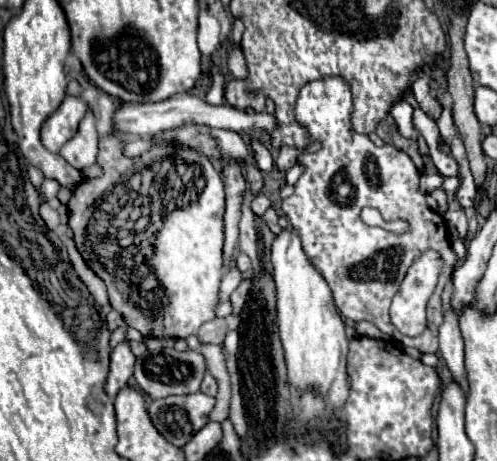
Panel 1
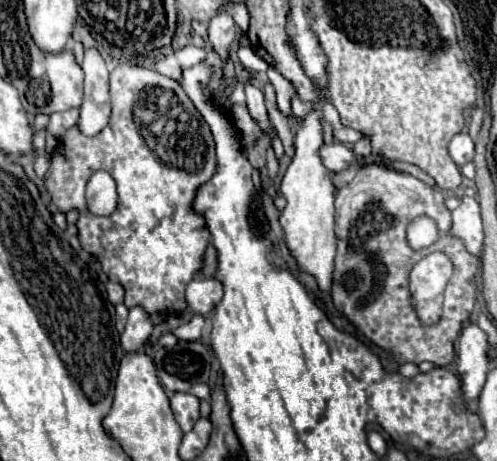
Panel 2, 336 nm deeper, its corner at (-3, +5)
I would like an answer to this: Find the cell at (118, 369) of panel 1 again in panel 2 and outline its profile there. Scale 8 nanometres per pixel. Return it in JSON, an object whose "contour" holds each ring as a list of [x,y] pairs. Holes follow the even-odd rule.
{"contour":[[[130,307],[130,315],[126,321],[126,329],[122,333],[122,347],[126,353],[140,351],[144,343],[148,341],[154,325],[150,321],[150,315],[142,307]]]}

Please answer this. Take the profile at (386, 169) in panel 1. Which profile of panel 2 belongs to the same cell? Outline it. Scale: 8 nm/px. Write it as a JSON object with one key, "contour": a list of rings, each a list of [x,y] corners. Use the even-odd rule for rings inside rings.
{"contour":[[[364,165],[346,187],[336,191],[338,249],[334,259],[332,303],[366,339],[390,351],[398,365],[420,365],[422,361],[430,361],[438,367],[450,365],[456,355],[454,341],[474,311],[480,259],[470,255],[458,237],[448,235],[450,227],[450,211],[442,203],[442,193],[436,187],[428,187],[420,179],[384,165]],[[422,213],[438,219],[442,231],[442,239],[428,251],[444,251],[454,265],[454,275],[444,291],[442,317],[434,325],[424,325],[418,319],[408,289],[408,273],[426,253],[406,247],[406,223]]]}

